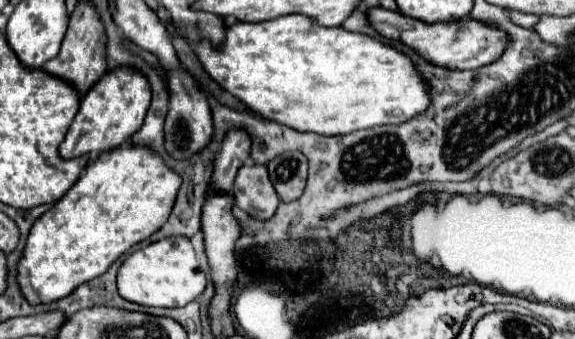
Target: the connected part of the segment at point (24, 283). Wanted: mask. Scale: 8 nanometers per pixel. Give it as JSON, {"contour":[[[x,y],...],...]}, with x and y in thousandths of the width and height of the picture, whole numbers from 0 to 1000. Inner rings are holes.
{"contour":[[[223,422],[223,434],[209,428],[170,457],[167,475],[153,481],[146,516],[118,563],[118,575],[111,575],[56,664],[42,758],[31,776],[31,829],[42,876],[52,894],[87,894],[115,876],[136,841],[177,811],[212,746],[257,705],[292,652],[313,552],[317,522],[296,499],[285,469],[257,428]]]}

